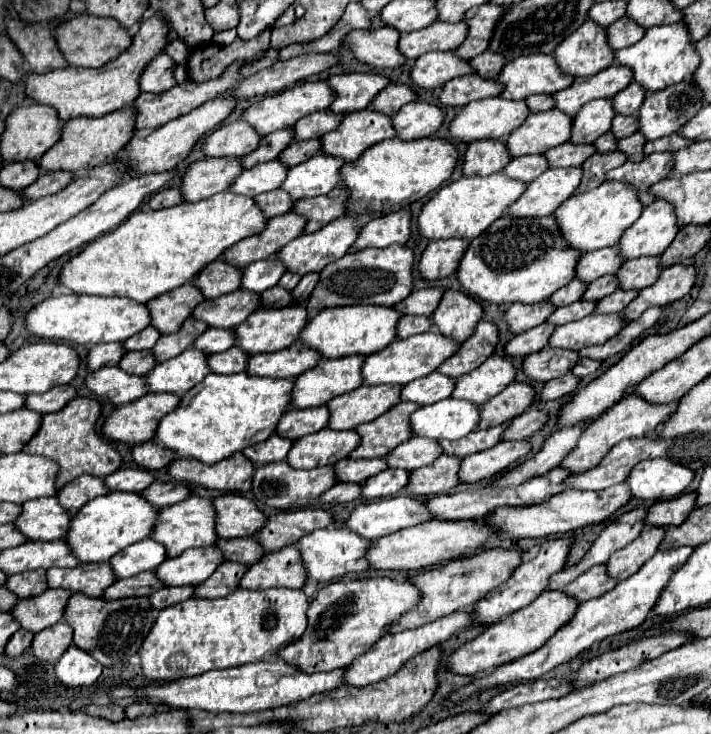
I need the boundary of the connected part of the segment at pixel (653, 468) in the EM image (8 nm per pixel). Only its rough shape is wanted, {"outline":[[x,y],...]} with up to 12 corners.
{"outline":[[666,458],[642,460],[626,484],[636,498],[684,494],[694,472]]}

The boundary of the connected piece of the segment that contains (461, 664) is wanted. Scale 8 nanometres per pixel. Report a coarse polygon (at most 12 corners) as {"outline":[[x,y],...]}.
{"outline":[[560,590],[488,626],[446,658],[460,676],[538,650],[578,608]]}

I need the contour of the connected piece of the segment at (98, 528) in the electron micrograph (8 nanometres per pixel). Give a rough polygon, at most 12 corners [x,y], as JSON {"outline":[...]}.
{"outline":[[110,492],[74,514],[66,542],[106,562],[148,538],[158,506]]}

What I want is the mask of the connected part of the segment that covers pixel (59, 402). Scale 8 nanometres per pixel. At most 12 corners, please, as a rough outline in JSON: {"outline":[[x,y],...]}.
{"outline":[[56,386],[44,394],[28,394],[26,408],[40,414],[58,412],[76,390]]}

